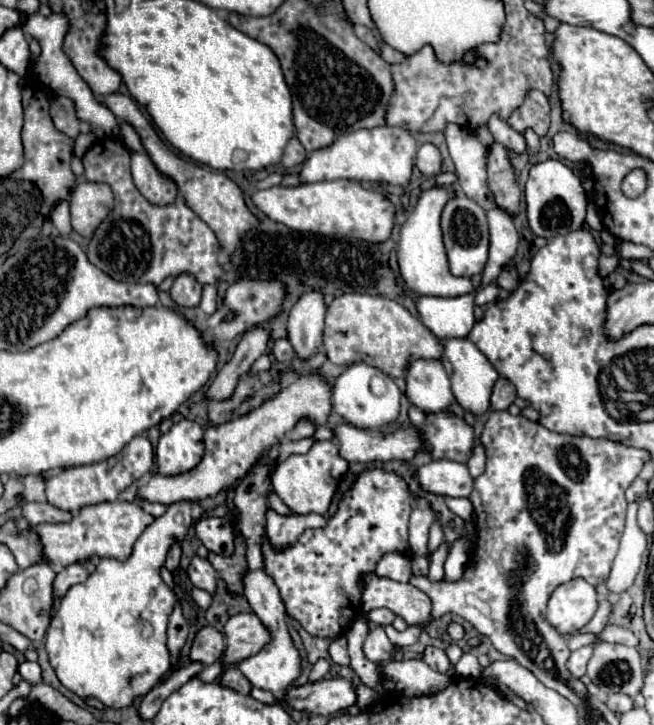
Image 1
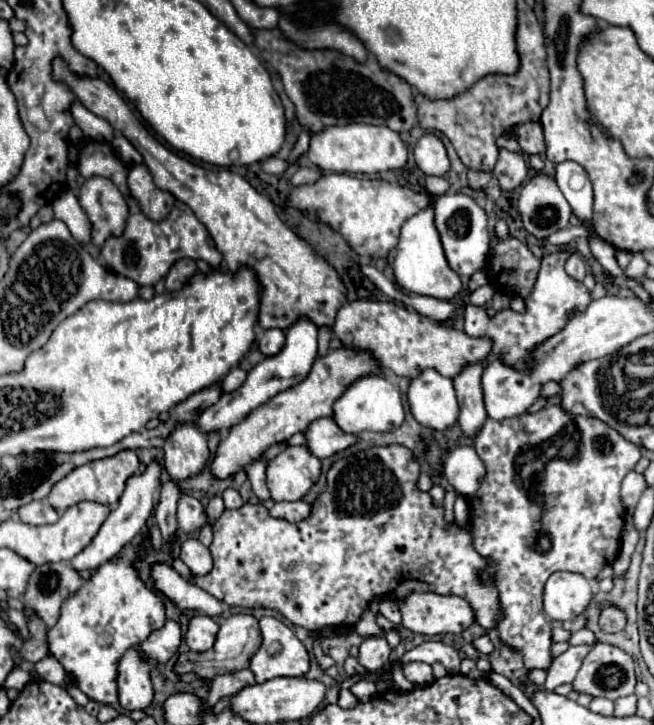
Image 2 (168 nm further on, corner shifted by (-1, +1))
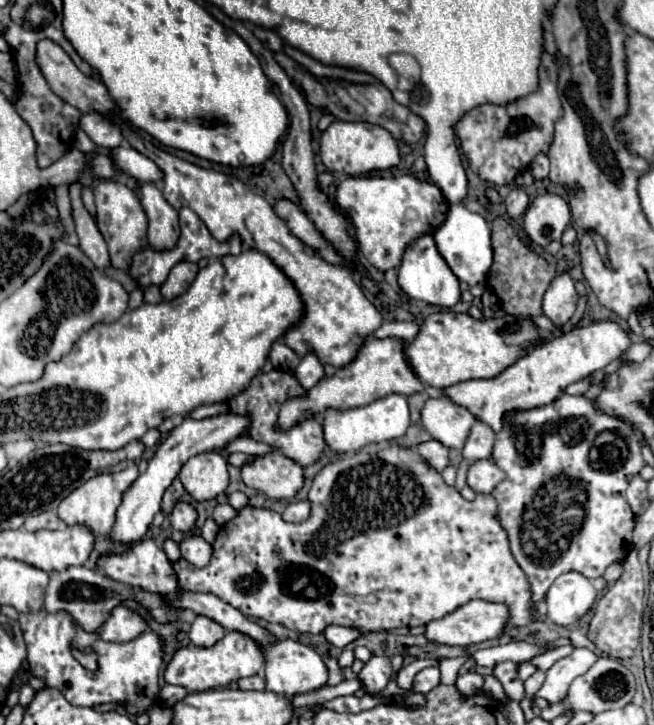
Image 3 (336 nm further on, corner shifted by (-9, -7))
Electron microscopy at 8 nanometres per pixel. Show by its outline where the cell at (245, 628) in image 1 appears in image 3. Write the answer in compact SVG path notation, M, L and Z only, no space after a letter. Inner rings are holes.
M228 632L220 642L216 642L210 648L196 648L196 646L178 648L164 670L164 680L168 684L182 686L188 692L202 692L212 688L224 688L230 682L236 682L244 676L254 676L258 674L260 666L262 666L260 646L256 646L252 638L240 632Z

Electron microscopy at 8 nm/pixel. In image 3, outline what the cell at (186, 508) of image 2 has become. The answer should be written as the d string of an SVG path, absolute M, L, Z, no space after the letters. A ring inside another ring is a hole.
M176 502L176 506L172 508L172 512L170 512L168 518L170 518L170 524L172 524L174 530L182 530L184 532L184 530L190 530L194 526L198 514L192 508L192 504L188 504L188 502Z

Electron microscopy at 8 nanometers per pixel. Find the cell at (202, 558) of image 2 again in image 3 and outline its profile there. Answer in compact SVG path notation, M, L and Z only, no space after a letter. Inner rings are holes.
M188 536L180 542L180 554L196 568L206 566L212 556L212 546L202 536Z

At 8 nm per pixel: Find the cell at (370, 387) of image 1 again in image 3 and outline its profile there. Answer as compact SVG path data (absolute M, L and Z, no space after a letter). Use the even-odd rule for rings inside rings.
M390 394L388 398L374 400L366 406L358 408L348 408L348 410L336 410L336 408L326 408L322 414L324 422L324 442L330 454L346 454L346 452L358 452L368 444L378 444L386 440L394 440L406 432L410 426L410 412L406 404L406 396L400 394Z

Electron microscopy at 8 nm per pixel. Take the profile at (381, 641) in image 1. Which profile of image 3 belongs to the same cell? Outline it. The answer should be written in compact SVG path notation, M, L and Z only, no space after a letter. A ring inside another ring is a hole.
M372 656L358 674L364 692L370 696L380 694L390 682L390 676L392 676L392 666L390 666L390 658L386 656Z

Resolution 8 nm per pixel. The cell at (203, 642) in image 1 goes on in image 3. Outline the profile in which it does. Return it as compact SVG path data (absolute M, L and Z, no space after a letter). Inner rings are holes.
M196 616L196 620L192 622L190 640L194 646L214 646L222 636L224 628L206 616Z

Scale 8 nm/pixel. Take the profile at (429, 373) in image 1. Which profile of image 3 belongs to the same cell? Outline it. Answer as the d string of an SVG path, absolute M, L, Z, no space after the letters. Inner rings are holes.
M430 398L422 410L424 428L442 442L446 448L462 450L476 418L462 406L456 406L450 398Z

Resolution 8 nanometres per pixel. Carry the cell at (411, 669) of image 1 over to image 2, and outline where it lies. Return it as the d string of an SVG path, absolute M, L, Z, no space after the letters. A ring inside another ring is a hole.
M408 662L404 666L404 676L406 676L406 680L410 680L418 688L430 686L434 682L432 666L430 664L424 664L424 662Z

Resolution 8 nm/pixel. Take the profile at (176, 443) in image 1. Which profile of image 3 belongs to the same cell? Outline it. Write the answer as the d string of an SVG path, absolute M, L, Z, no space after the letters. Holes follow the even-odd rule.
M202 452L182 466L178 478L196 502L214 500L228 486L228 464L216 452Z

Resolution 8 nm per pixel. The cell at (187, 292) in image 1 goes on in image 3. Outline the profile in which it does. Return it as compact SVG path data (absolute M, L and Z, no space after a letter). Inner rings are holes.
M180 262L178 266L174 266L170 270L166 282L160 286L164 300L172 300L172 298L184 294L184 290L188 290L188 286L194 282L196 274L198 274L198 266L192 262Z

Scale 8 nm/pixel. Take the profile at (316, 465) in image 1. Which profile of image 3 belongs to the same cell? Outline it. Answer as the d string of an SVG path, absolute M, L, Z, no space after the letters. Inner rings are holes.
M266 452L254 456L252 462L240 466L242 482L268 498L290 500L302 488L302 466L296 466L280 452Z

